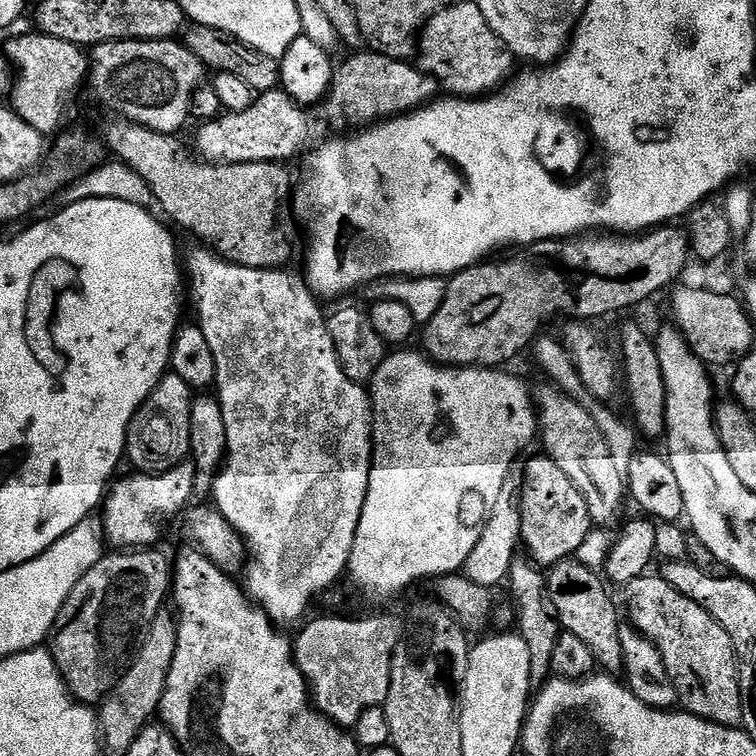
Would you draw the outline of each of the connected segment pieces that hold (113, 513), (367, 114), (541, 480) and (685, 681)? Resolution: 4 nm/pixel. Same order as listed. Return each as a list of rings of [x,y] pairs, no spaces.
[[[184,461],[164,473],[134,472],[131,475],[122,480],[117,479],[102,504],[104,538],[116,550],[139,550],[159,545],[164,523],[174,519],[181,511],[182,514],[189,507],[188,501],[195,497],[195,461]]]
[[[375,50],[364,51],[352,54],[341,68],[339,65],[335,69],[332,87],[326,97],[330,123],[340,128],[347,124],[372,126],[377,122],[403,116],[406,112],[414,112],[437,99],[437,80],[427,72],[421,72],[415,63],[395,60]]]
[[[547,454],[539,455],[522,469],[524,487],[520,498],[520,538],[523,551],[528,551],[527,555],[537,565],[551,566],[575,557],[579,553],[576,551],[594,531],[594,525],[586,498],[577,490],[574,482],[562,474],[562,469]]]
[[[645,574],[623,585],[624,600],[628,603],[627,619],[661,652],[683,711],[724,728],[740,728],[744,722],[740,661],[736,658],[730,634],[726,634],[720,623],[702,610],[698,602],[674,590],[674,586],[664,581],[663,575],[652,575]]]

